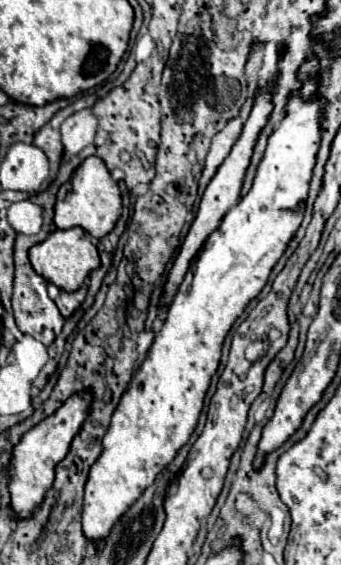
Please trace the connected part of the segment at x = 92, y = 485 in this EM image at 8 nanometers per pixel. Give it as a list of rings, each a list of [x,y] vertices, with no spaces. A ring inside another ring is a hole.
[[[316,59],[306,61],[300,67],[298,77],[302,79],[302,89],[290,97],[286,105],[286,117],[282,123],[274,129],[274,133],[268,139],[270,149],[270,175],[258,173],[254,179],[252,189],[228,211],[220,227],[206,239],[202,249],[192,259],[188,273],[184,275],[182,285],[178,287],[178,293],[174,295],[174,301],[168,309],[166,321],[162,329],[156,333],[156,339],[140,365],[140,371],[130,383],[130,389],[122,397],[122,403],[112,415],[112,423],[108,433],[102,439],[102,455],[90,469],[90,477],[86,483],[86,495],[84,495],[84,511],[82,511],[82,529],[84,535],[100,543],[108,533],[110,527],[120,519],[122,513],[142,495],[142,491],[154,483],[156,475],[174,459],[178,449],[190,439],[194,433],[194,427],[198,423],[202,403],[210,385],[212,375],[216,373],[220,365],[222,355],[222,343],[234,325],[234,321],[242,315],[244,307],[262,291],[266,285],[272,267],[282,257],[288,241],[294,237],[294,231],[302,223],[302,203],[306,199],[308,181],[312,175],[314,159],[318,153],[318,139],[320,139],[320,121],[322,121],[322,109],[324,101],[308,103],[306,97],[312,95],[312,91],[318,87],[318,63]]]

